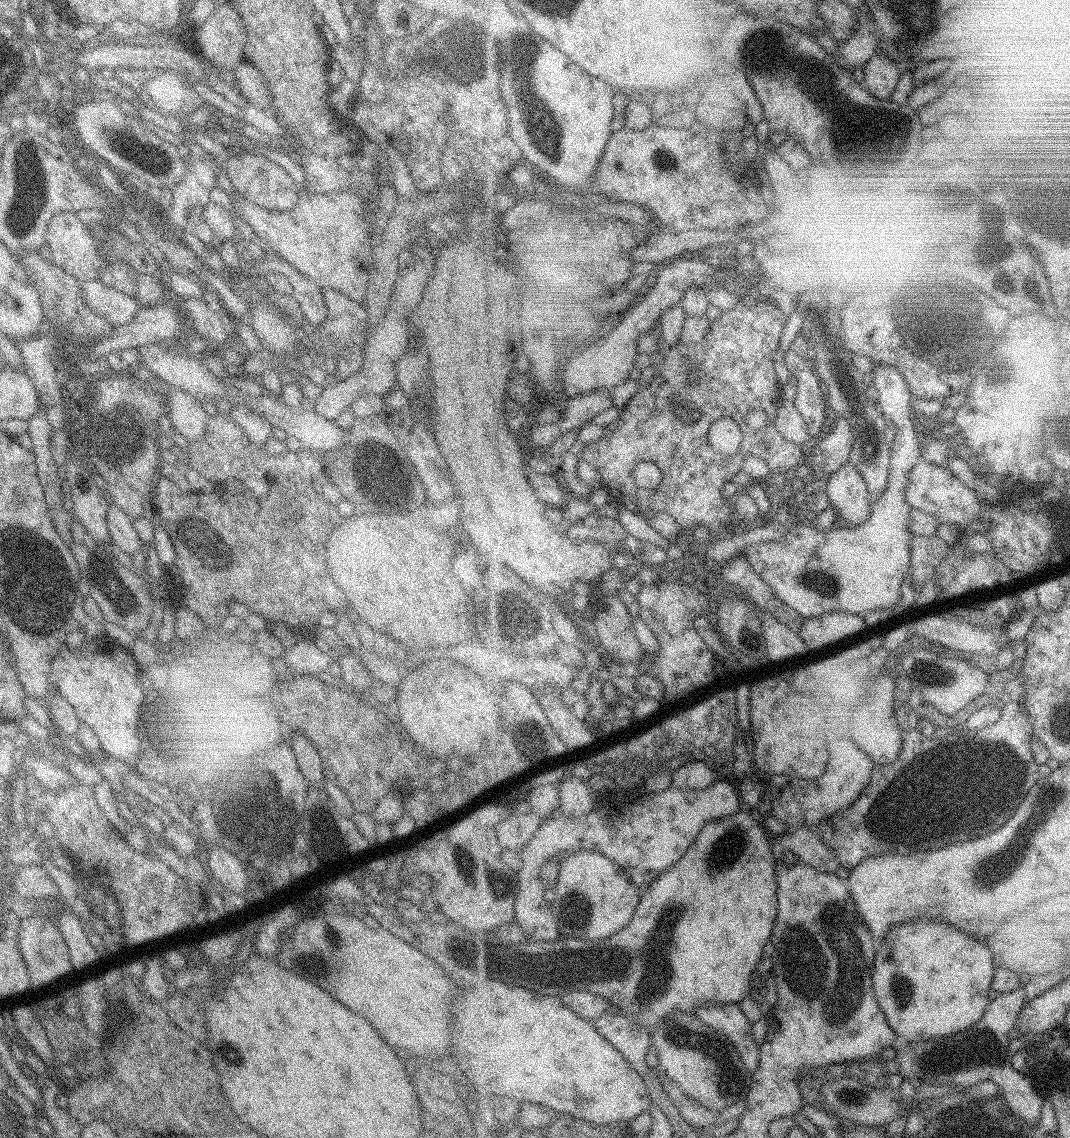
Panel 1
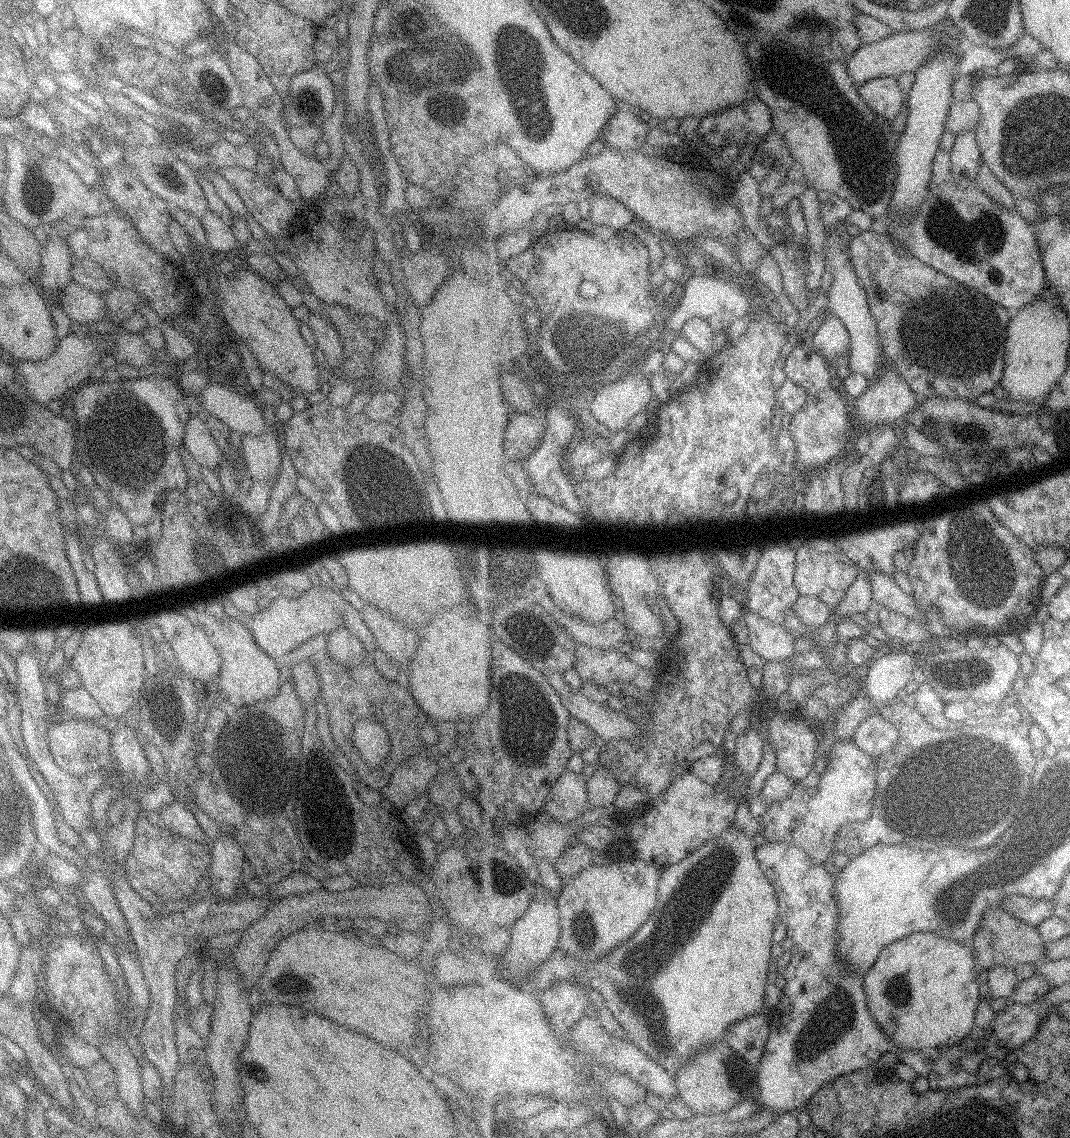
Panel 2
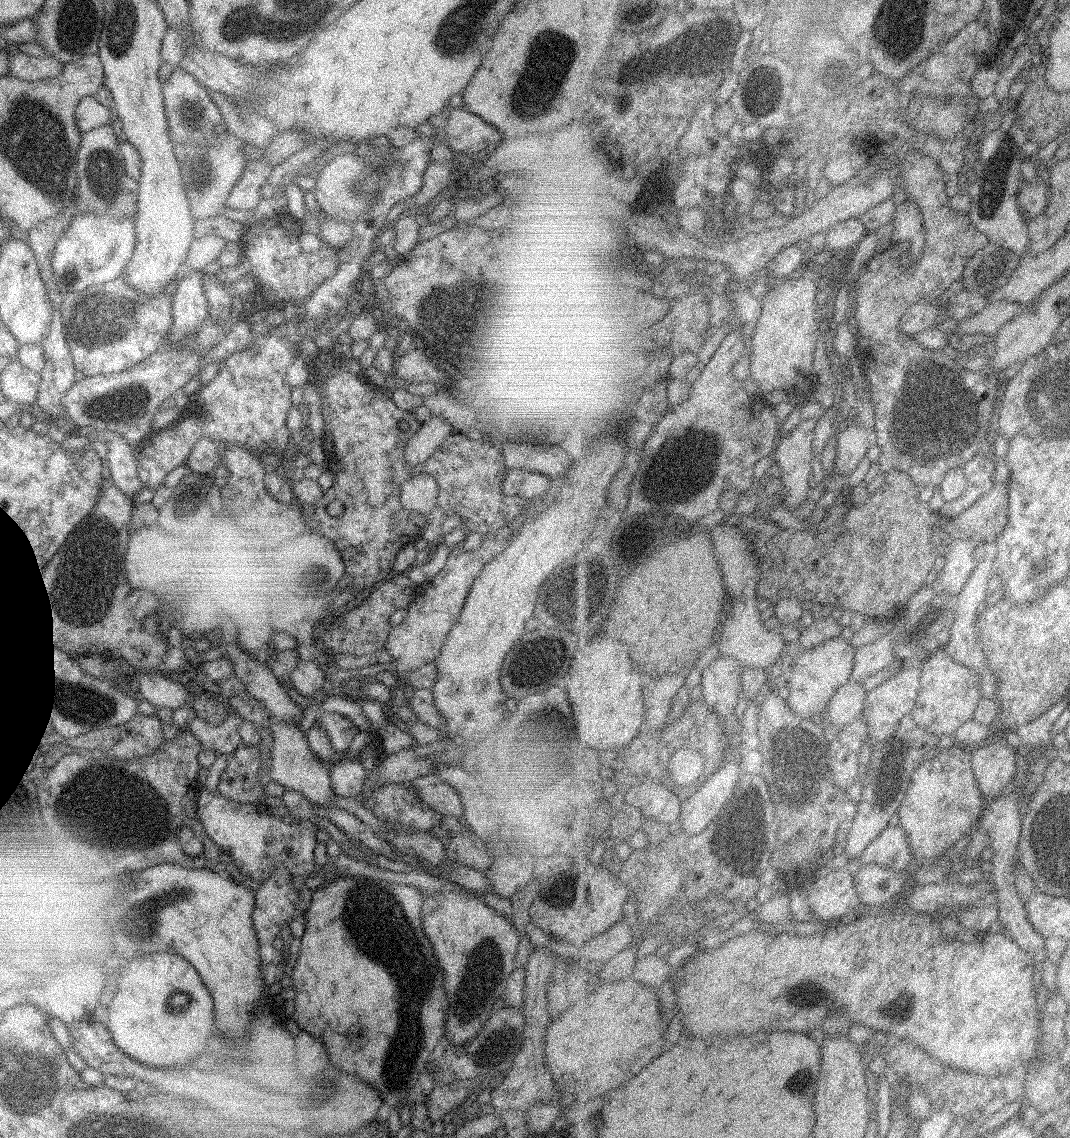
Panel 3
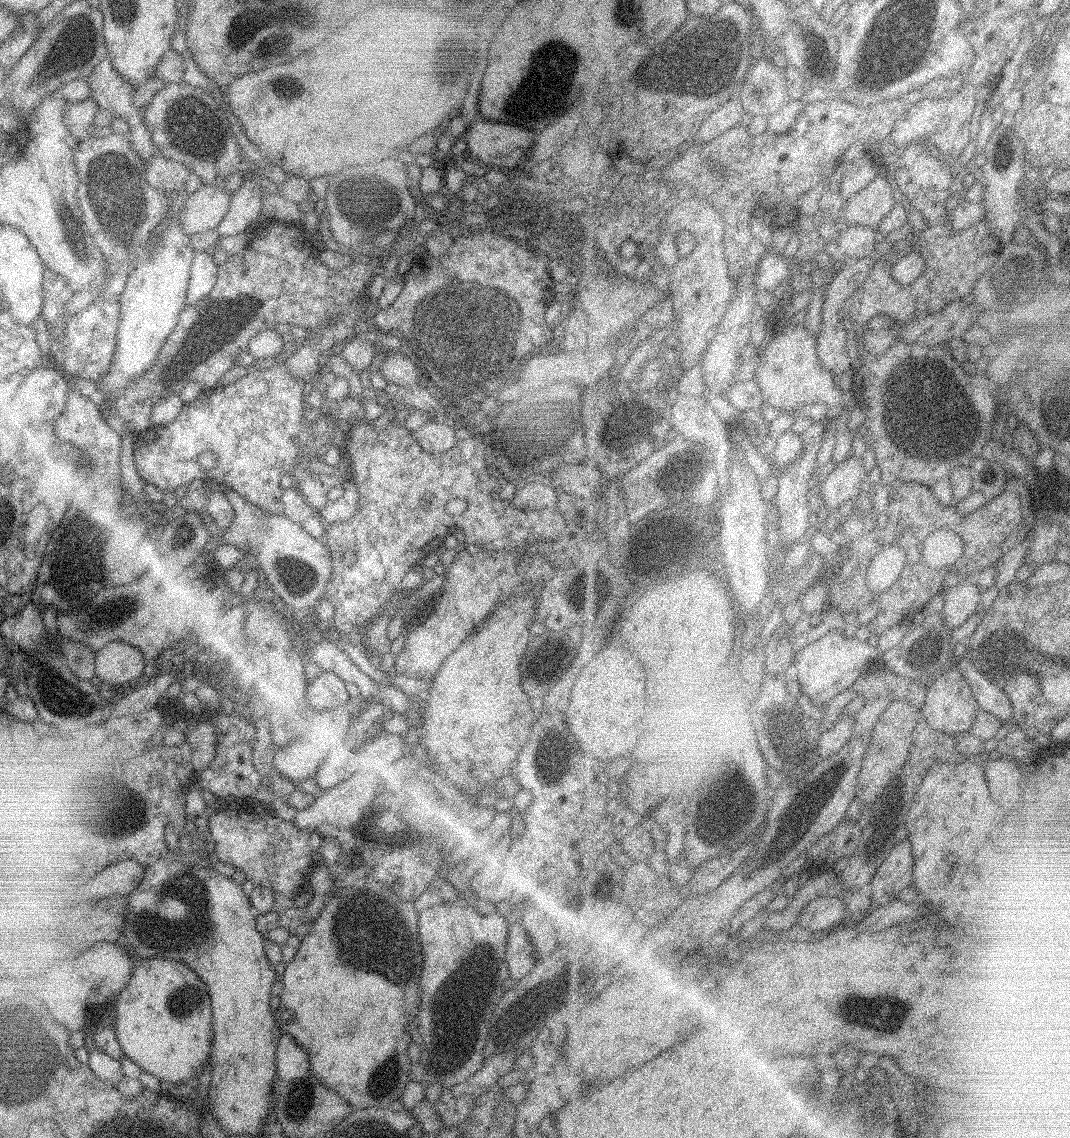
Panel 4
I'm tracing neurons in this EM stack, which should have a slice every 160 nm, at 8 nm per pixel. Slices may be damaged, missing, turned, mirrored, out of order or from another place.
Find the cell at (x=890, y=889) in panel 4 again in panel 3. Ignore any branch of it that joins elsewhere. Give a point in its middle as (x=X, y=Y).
(x=891, y=848)

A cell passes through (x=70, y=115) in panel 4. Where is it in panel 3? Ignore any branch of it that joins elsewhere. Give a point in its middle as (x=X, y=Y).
(x=89, y=113)

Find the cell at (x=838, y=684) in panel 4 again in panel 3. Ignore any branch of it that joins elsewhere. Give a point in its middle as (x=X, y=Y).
(x=819, y=672)

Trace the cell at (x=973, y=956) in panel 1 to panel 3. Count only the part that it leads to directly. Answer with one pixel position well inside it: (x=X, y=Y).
(x=161, y=1015)

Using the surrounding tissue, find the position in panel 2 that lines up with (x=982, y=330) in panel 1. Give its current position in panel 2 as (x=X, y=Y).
(x=979, y=333)

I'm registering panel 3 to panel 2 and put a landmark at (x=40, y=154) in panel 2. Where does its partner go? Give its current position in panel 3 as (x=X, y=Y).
(x=1030, y=149)

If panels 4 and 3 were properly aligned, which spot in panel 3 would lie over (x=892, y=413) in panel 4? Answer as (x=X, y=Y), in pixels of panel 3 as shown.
(x=884, y=406)

